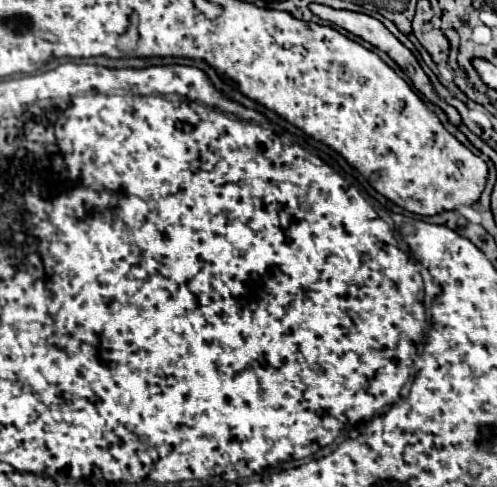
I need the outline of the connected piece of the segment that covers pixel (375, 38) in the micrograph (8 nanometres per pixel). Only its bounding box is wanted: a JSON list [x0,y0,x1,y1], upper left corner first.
[309,3,463,131]

